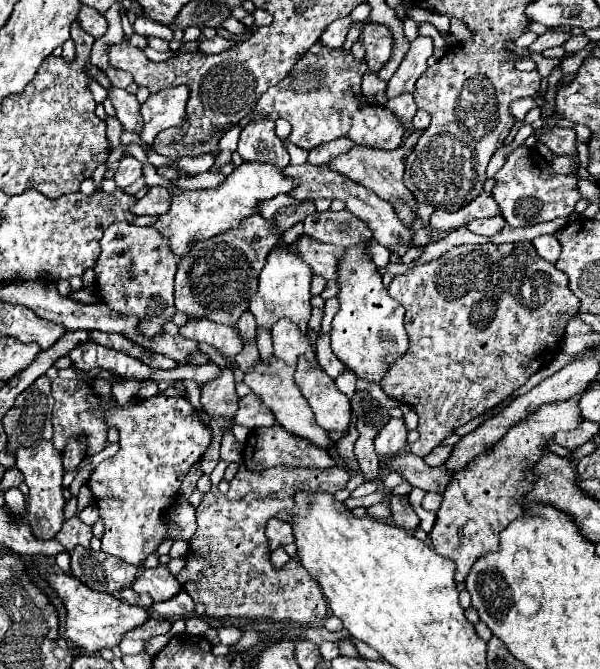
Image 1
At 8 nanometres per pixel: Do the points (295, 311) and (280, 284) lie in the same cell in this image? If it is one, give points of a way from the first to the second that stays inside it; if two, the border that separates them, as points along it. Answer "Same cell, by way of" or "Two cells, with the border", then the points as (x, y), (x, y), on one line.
Same cell, by way of (291, 297)

